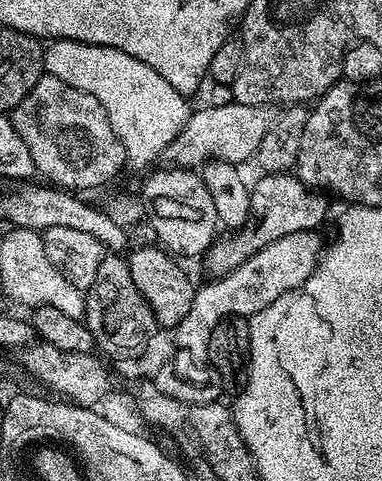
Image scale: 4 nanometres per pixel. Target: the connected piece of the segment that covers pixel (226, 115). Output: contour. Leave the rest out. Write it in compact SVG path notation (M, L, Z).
M233 103L228 106L203 106L199 112L192 112L185 117L186 125L175 134L174 141L166 148L167 165L193 169L207 162L223 160L225 164L242 166L249 156L251 159L257 153L268 127L265 107Z

